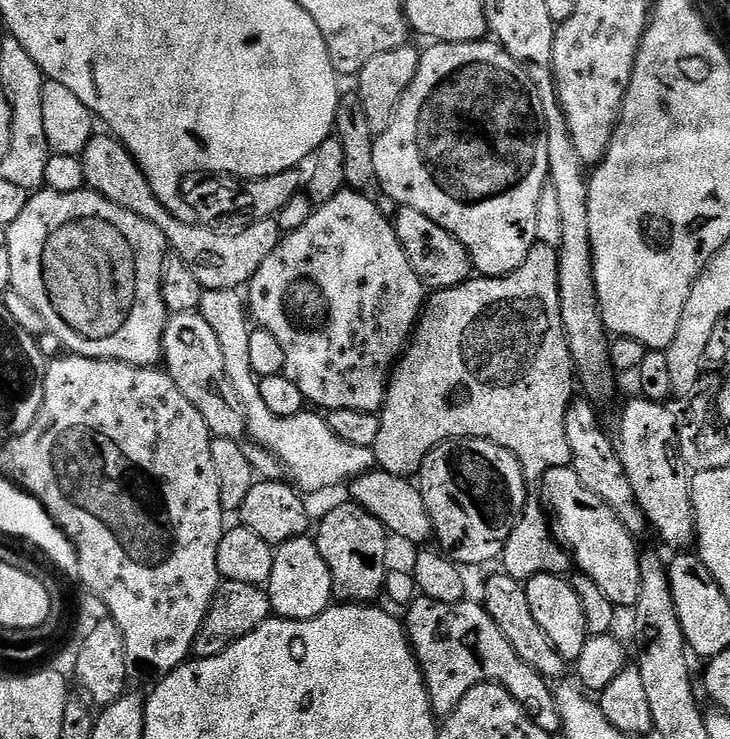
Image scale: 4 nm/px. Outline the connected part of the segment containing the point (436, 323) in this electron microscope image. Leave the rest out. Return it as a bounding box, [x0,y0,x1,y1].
[374,243,578,482]

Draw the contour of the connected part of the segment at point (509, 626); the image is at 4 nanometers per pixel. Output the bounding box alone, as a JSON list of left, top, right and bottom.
[482,570,569,682]

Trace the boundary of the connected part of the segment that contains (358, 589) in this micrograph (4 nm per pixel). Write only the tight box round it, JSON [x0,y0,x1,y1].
[314,502,390,604]

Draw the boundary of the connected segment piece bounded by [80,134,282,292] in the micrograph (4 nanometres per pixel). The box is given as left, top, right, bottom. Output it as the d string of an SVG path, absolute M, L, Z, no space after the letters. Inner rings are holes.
M97 134L90 138L83 156L80 157L84 171L84 183L99 196L105 196L114 206L146 218L168 240L168 247L174 256L193 271L201 286L210 292L214 290L240 290L251 281L252 275L270 258L270 254L280 245L282 233L275 219L257 220L239 229L240 236L227 236L224 230L213 230L199 222L187 224L177 220L158 202L146 174L136 165L136 159L124 149L123 144L111 134Z

